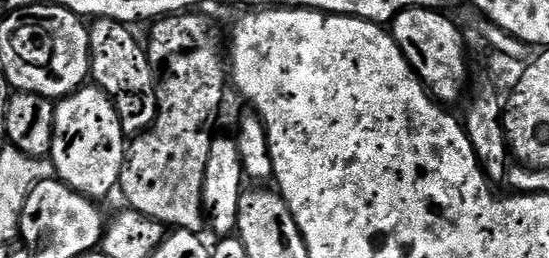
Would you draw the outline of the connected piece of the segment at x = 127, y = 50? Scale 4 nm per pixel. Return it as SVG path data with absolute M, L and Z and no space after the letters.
M96 19L89 24L90 79L110 98L127 136L141 135L154 124L158 114L156 76L150 68L150 58L143 44L133 35L131 28L120 21Z

